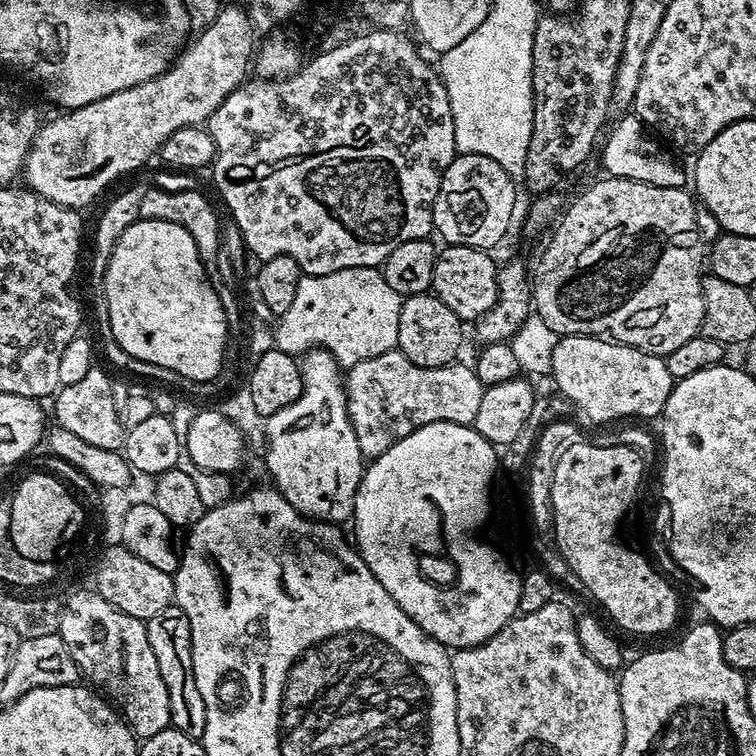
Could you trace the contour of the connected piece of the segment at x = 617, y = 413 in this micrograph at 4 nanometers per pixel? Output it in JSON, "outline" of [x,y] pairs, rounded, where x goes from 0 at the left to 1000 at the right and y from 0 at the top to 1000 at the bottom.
{"outline":[[[743,444],[739,446],[737,456],[733,458],[729,501],[735,501],[735,508],[741,512],[741,519],[758,534],[762,540],[769,540],[780,554],[788,561],[799,561],[794,563],[804,563],[811,558],[808,556],[823,556],[817,558],[831,558],[835,550],[848,550],[849,554],[857,556],[861,550],[872,552],[877,546],[881,532],[889,520],[889,509],[892,507],[886,489],[884,488],[882,475],[877,471],[866,471],[858,466],[852,466],[848,460],[836,460],[831,455],[813,455],[811,450],[796,450],[792,444]]]}

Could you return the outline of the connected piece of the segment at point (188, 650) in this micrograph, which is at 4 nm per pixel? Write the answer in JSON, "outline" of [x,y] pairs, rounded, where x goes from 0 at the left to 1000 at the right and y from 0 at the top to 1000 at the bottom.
{"outline":[[[229,802],[204,812],[204,817],[193,824],[198,856],[204,858],[204,870],[209,876],[209,888],[214,890],[214,902],[220,902],[220,918],[225,918],[226,962],[241,966],[241,971],[251,971],[251,976],[269,980],[272,929],[267,929],[267,918],[262,918],[262,902],[257,902],[251,823],[238,804]]]}

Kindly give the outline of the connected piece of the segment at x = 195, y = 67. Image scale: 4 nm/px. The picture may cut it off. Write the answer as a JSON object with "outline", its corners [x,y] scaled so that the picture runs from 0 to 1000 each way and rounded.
{"outline":[[[298,4],[295,9],[292,9],[291,17],[286,20],[282,26],[274,28],[274,30],[269,33],[269,37],[270,44],[267,44],[261,53],[258,49],[258,52],[247,60],[247,63],[228,81],[226,89],[218,93],[214,98],[209,98],[193,108],[183,108],[183,114],[172,114],[167,119],[156,119],[140,130],[130,130],[130,135],[119,135],[107,143],[81,147],[78,151],[74,151],[79,153],[71,155],[65,164],[54,163],[48,171],[48,181],[32,210],[32,225],[29,229],[30,242],[41,249],[42,253],[50,255],[52,259],[61,262],[66,267],[81,270],[89,275],[111,278],[111,274],[114,274],[115,270],[124,269],[126,265],[130,263],[131,259],[157,235],[157,233],[164,233],[168,228],[183,226],[184,222],[200,209],[200,206],[205,208],[208,202],[210,202],[213,193],[220,188],[220,183],[225,183],[225,177],[230,177],[230,172],[258,169],[274,161],[274,159],[276,159],[283,151],[283,146],[288,146],[288,140],[294,140],[294,135],[299,135],[299,130],[306,122],[324,110],[325,102],[323,102],[323,99],[325,99],[327,95],[331,95],[331,91],[336,85],[336,57],[333,58],[336,38],[333,36],[333,26],[328,22],[328,16],[316,4]]]}

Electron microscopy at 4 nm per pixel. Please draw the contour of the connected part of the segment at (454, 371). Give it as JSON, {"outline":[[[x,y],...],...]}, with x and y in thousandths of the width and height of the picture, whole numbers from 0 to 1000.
{"outline":[[[528,463],[500,468],[499,472],[484,474],[459,488],[455,497],[455,520],[460,528],[460,552],[468,563],[468,574],[474,579],[476,599],[484,606],[496,606],[511,601],[521,585],[537,579],[537,574],[548,574],[558,563],[569,563],[569,558],[601,558],[620,563],[632,553],[632,536],[638,532],[638,521],[643,509],[632,500],[628,485],[619,487],[610,479],[599,479],[578,487],[548,484],[537,468]]]}

